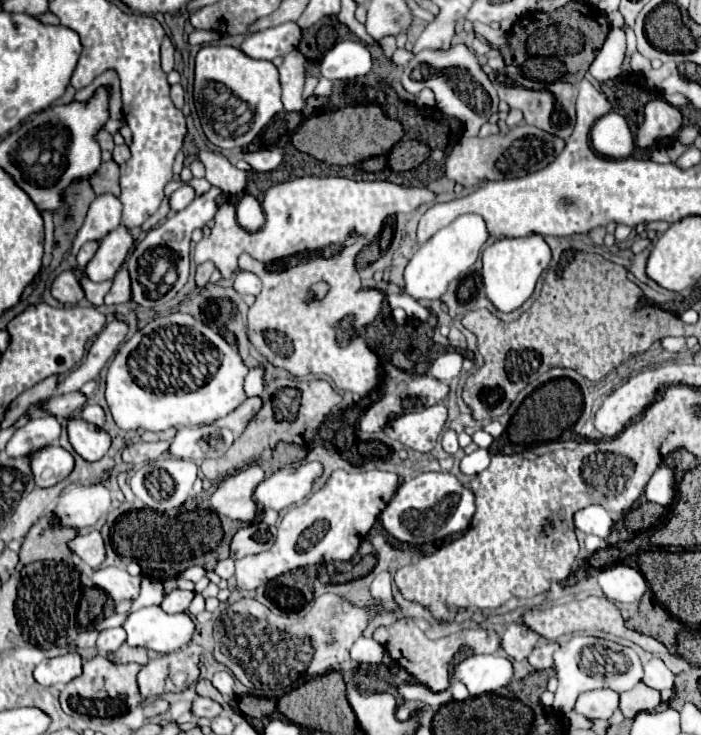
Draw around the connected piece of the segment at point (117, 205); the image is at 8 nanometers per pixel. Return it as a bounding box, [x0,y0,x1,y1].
[70,195,123,257]

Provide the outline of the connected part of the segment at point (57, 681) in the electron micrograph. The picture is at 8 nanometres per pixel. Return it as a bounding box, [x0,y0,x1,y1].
[33,653,81,687]

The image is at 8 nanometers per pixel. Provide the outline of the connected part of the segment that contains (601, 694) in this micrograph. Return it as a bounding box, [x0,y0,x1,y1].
[575,689,619,719]

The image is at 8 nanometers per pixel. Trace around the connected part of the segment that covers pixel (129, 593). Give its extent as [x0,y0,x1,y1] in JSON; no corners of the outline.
[91,567,141,601]

